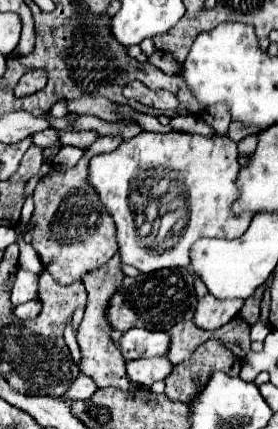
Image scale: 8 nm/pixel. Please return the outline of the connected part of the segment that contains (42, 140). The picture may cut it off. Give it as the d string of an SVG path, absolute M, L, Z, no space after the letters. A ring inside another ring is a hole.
M46 129L46 131L40 131L40 133L32 135L32 145L38 145L38 147L60 145L60 139L58 139L58 133L54 129Z

